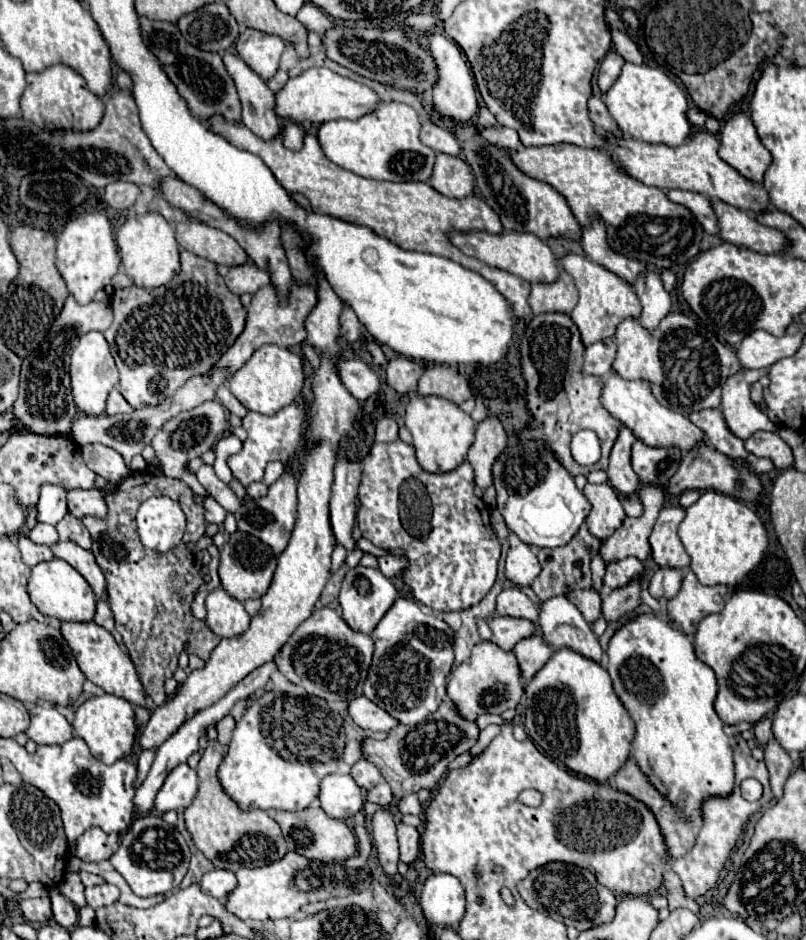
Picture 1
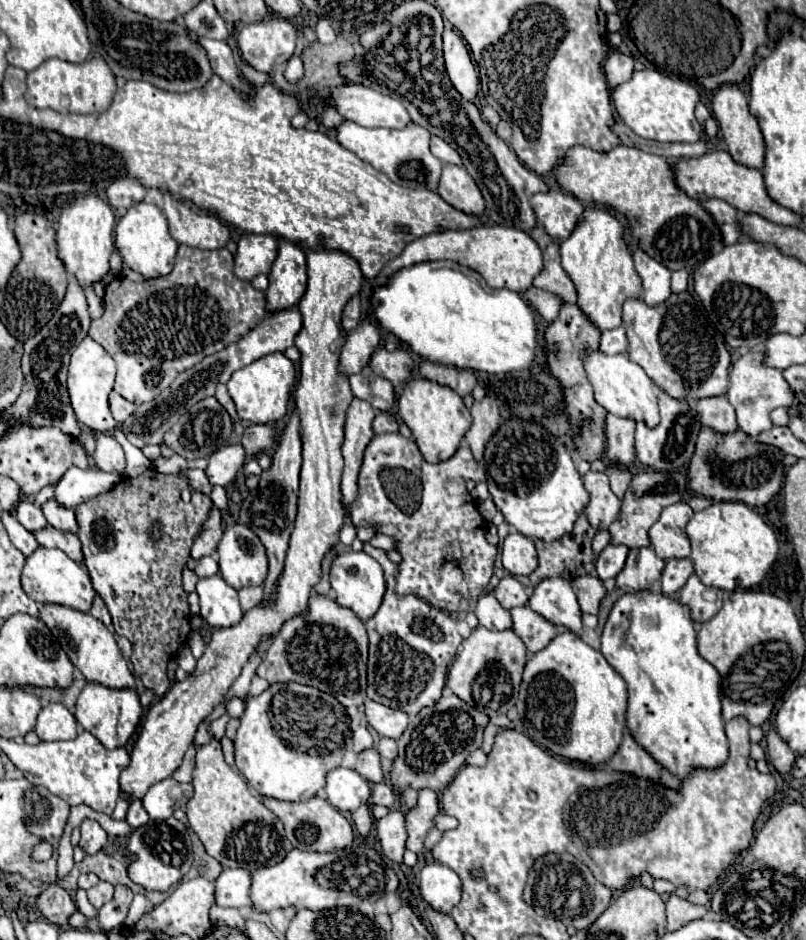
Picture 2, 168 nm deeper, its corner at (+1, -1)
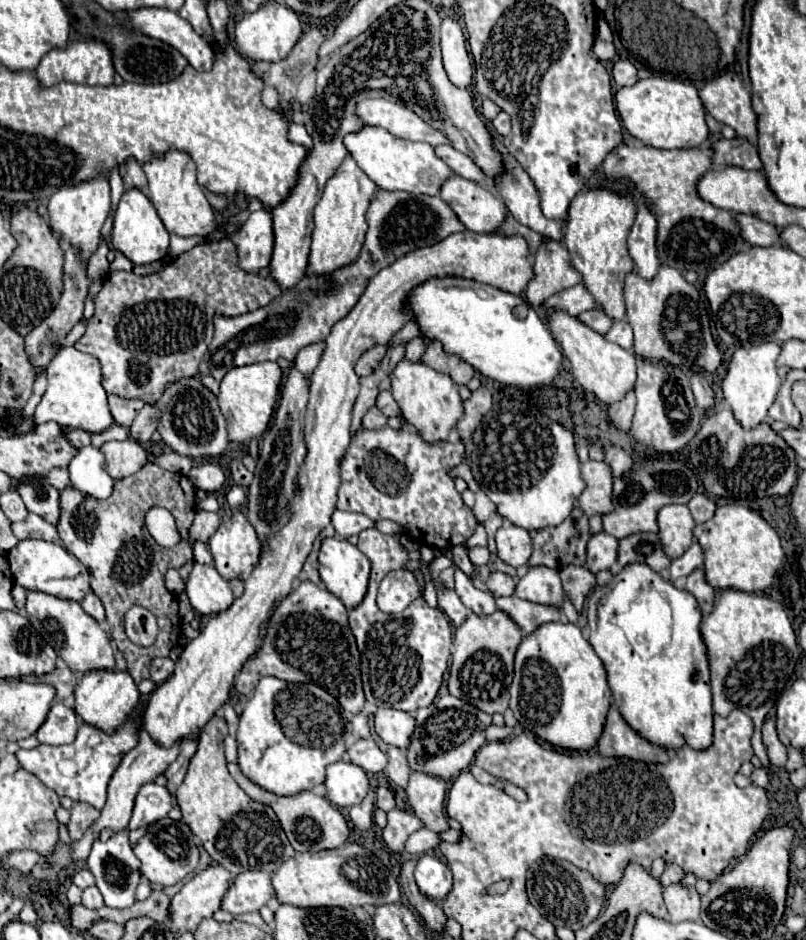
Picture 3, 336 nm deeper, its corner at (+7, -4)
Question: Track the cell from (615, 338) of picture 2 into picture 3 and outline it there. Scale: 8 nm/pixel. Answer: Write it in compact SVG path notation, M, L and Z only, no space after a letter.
M627 320L615 322L615 324L611 326L611 330L605 334L605 338L607 338L609 342L619 344L619 346L625 348L625 350L631 350L631 348L633 348L633 330L631 330L631 326L629 326Z

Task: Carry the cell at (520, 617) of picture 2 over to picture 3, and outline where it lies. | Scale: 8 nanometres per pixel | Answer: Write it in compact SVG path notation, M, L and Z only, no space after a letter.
M509 596L509 598L495 598L497 608L503 612L509 612L513 620L517 620L519 628L529 634L537 624L545 622L559 622L561 620L561 610L557 606L545 606L545 604L535 604L529 600L521 600L519 596Z

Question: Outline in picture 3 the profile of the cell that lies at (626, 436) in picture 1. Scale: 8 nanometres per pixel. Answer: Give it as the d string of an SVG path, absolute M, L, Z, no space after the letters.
M629 390L623 396L623 400L611 404L611 408L609 408L609 420L611 420L611 424L615 424L617 428L621 428L621 430L627 432L631 428L633 412L635 412L635 392Z

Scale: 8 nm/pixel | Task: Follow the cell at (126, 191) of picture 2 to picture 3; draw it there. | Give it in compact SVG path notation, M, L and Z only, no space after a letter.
M135 158L125 160L121 164L119 172L121 172L121 178L125 182L125 188L139 188L139 190L143 190L147 186L147 178L143 174L143 168L141 168L141 164Z

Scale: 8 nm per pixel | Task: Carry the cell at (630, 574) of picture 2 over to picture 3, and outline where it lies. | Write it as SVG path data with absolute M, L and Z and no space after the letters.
M637 532L619 542L619 554L617 562L621 566L631 564L631 562L647 562L653 570L663 572L669 568L671 558L661 548L659 536L655 532Z

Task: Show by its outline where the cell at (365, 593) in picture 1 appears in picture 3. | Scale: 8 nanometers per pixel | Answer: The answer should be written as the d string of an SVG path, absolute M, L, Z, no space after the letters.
M323 538L319 550L319 574L331 594L335 594L347 608L355 608L365 598L365 588L369 582L369 558L347 540Z

